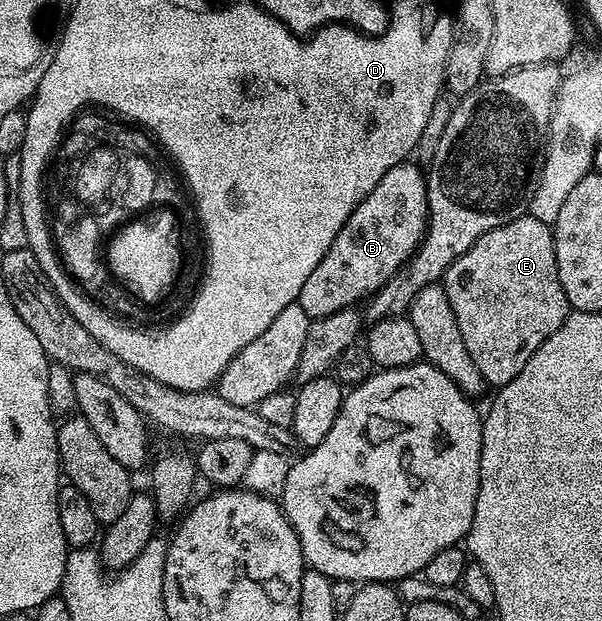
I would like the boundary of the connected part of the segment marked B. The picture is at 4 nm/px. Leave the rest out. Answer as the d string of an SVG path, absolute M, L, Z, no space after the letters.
M413 162L391 166L391 170L383 174L379 186L355 206L343 230L335 234L331 250L323 254L323 262L319 262L319 266L311 270L307 282L303 282L297 303L307 310L310 320L360 305L416 254L428 220L426 173L422 169L420 172Z

